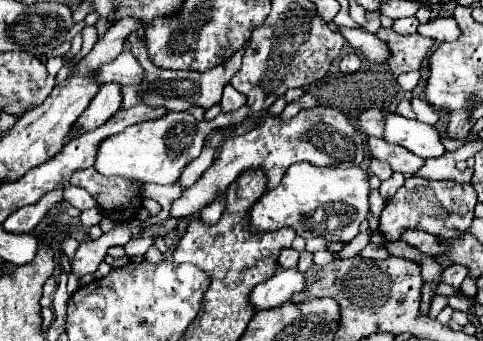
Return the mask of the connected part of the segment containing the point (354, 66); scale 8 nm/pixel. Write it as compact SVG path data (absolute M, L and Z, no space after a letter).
M350 53L340 61L340 71L342 73L356 73L358 69L360 69L360 57L356 53Z

